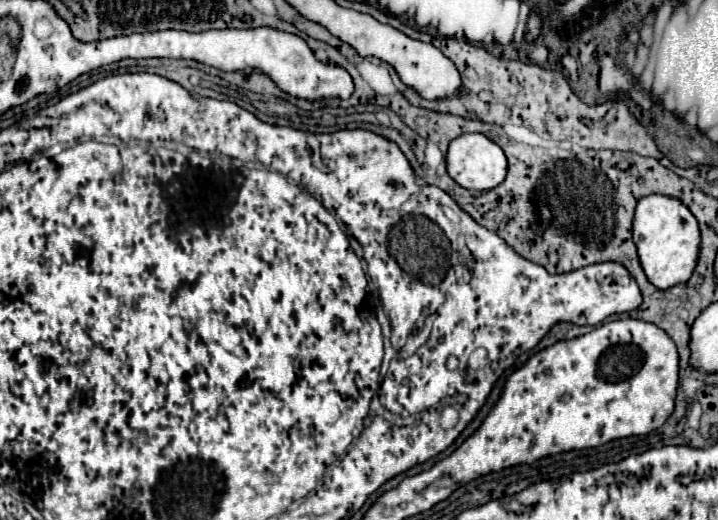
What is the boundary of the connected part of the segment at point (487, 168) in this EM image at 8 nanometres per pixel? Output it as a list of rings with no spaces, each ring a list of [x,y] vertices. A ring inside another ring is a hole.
[[[463,134],[451,140],[445,160],[449,176],[467,190],[491,190],[501,184],[507,174],[507,160],[503,150],[483,134]]]

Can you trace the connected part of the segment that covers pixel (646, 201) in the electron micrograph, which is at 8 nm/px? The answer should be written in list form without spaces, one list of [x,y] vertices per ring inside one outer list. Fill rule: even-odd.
[[[651,194],[637,202],[633,218],[633,242],[637,246],[641,268],[655,288],[667,290],[691,278],[693,266],[697,264],[699,240],[697,220],[689,212],[689,208],[675,198]]]

